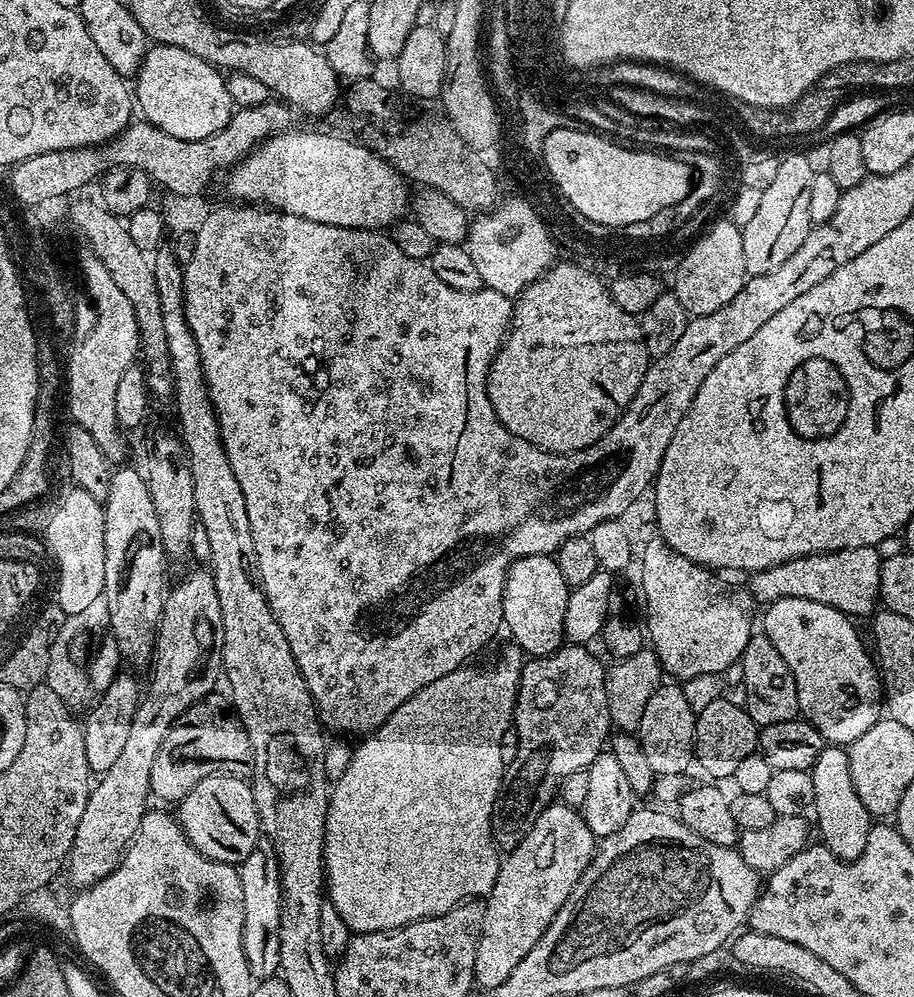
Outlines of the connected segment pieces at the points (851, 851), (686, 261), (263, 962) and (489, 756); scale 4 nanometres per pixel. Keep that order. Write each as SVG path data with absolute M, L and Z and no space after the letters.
M826 746L822 754L818 754L818 762L810 769L814 778L814 813L816 824L820 827L819 839L840 860L853 860L866 850L866 838L874 823L872 817L862 806L862 798L858 798L858 790L854 790L854 782L850 779L850 758L847 751L840 746Z
M731 219L720 220L685 256L679 257L679 264L674 269L676 285L674 291L678 302L692 316L714 314L714 310L722 310L738 290L742 290L749 274L746 270L746 257L742 250L742 231L732 223Z
M261 842L238 866L242 882L242 950L246 954L246 966L250 966L253 981L271 980L280 970L280 943L278 942L278 918L282 914L282 886L278 858L272 852L271 844Z
M511 642L505 644L504 653L493 664L488 664L485 668L465 666L454 670L446 674L446 678L438 678L438 682L430 682L430 686L418 690L414 698L402 702L402 706L398 706L398 710L390 714L390 718L381 728L369 732L357 743L360 745L355 745L350 766L346 766L346 774L342 774L342 778L338 778L331 785L324 835L326 900L334 906L334 910L338 910L342 922L346 922L352 933L385 932L431 916L440 916L469 898L487 897L488 891L494 886L502 859L492 840L492 811L496 805L496 796L500 793L500 780L504 777L505 769L499 746L503 732L513 727L512 713L516 710L522 667L520 649Z

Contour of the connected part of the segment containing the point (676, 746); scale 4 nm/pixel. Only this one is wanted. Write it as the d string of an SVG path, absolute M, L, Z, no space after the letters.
M672 682L661 683L654 694L646 702L646 710L642 710L642 722L638 729L638 739L646 758L650 761L650 770L654 770L657 776L662 774L678 774L684 776L688 767L694 764L694 745L696 743L696 718L697 712L692 709L686 698L683 687Z

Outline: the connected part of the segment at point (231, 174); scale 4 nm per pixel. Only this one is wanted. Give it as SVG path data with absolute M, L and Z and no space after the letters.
M285 130L276 133L268 140L261 140L256 149L249 156L239 160L236 165L227 173L228 192L233 201L247 202L257 206L267 206L276 209L277 212L294 214L302 218L310 218L310 222L322 222L330 226L342 226L343 228L371 228L373 230L384 230L396 223L398 220L405 219L406 213L410 208L410 192L408 196L409 185L403 176L394 170L394 166L386 163L379 154L379 151L367 148L364 144L355 144L352 140L347 140L344 136L331 136L328 132L292 132Z

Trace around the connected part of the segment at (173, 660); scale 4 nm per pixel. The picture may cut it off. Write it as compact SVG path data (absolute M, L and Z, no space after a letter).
M211 571L188 572L176 585L171 585L170 591L164 598L164 609L160 615L160 624L156 628L156 647L154 659L151 661L152 681L143 693L140 705L136 708L134 718L130 722L130 735L126 737L126 747L122 754L99 777L100 780L91 785L86 811L78 822L78 830L74 833L72 849L66 861L66 876L73 884L73 889L83 890L92 884L97 884L106 878L120 864L124 851L128 849L136 836L138 826L144 813L149 811L152 787L150 786L150 770L154 770L154 758L158 758L158 746L166 738L166 734L174 727L176 720L190 706L194 706L205 696L211 696L217 691L216 679L222 676L222 650L224 635L222 634L222 606L218 603L218 590L214 586Z

